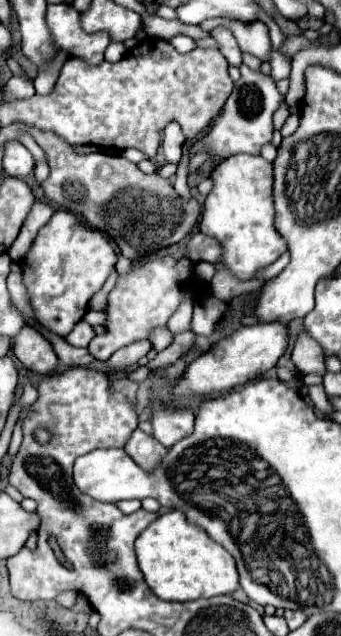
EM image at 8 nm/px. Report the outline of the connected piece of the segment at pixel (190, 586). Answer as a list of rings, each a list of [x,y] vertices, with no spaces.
[[[178,510],[164,512],[136,538],[136,556],[146,584],[162,600],[190,602],[232,594],[238,588],[238,570],[232,554],[204,530],[188,524]]]

